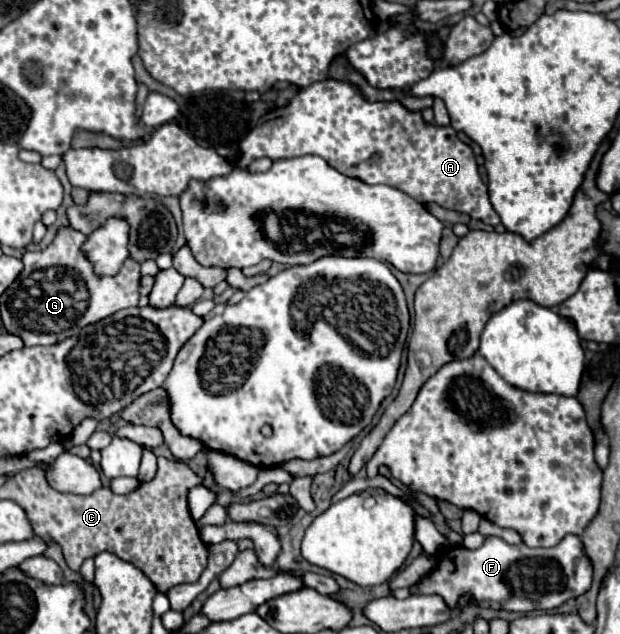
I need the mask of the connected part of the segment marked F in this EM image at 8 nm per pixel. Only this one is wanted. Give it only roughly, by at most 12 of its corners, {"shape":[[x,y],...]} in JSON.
{"shape":[[582,541],[454,547],[412,593],[508,611],[588,591]]}

